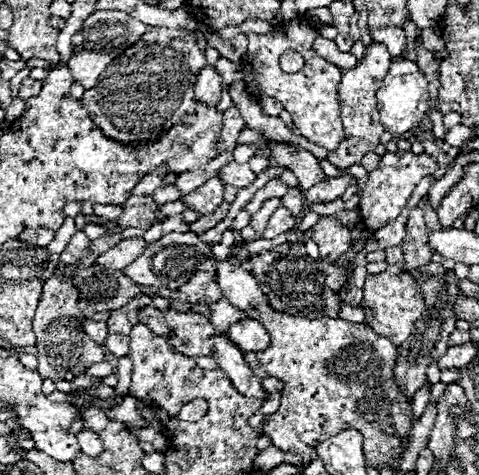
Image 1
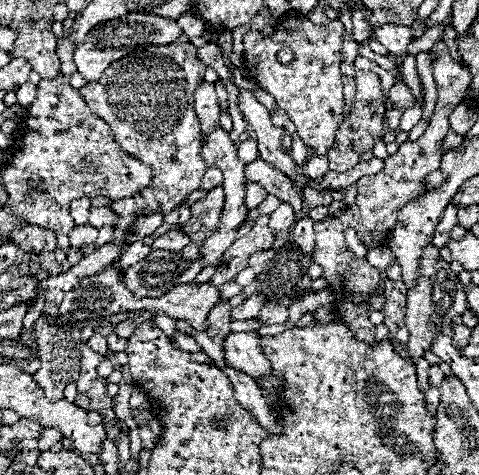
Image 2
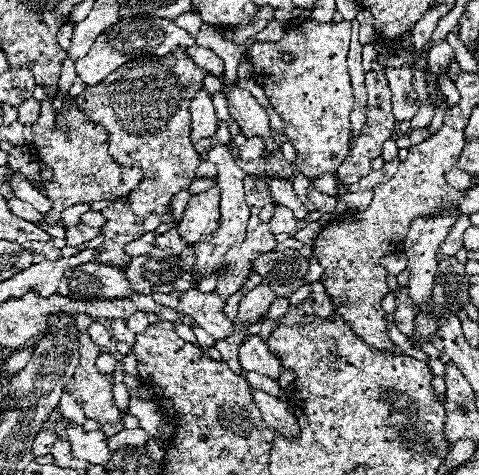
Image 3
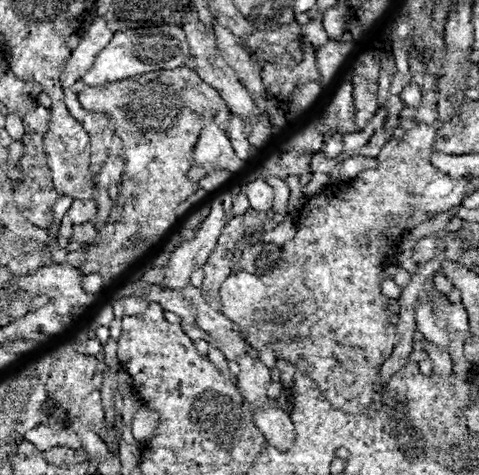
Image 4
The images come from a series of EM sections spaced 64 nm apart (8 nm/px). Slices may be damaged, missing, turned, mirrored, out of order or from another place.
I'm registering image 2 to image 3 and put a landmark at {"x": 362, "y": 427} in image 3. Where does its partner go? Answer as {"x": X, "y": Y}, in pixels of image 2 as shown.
{"x": 355, "y": 434}

